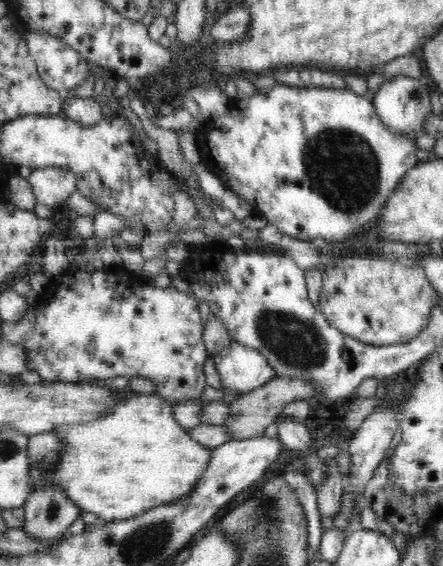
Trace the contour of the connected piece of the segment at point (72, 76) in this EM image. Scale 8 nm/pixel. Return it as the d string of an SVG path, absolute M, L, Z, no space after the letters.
M29 30L26 36L29 55L34 58L36 69L47 88L61 94L72 93L85 78L89 78L91 69L83 58L72 46L59 38L55 38L41 30Z

